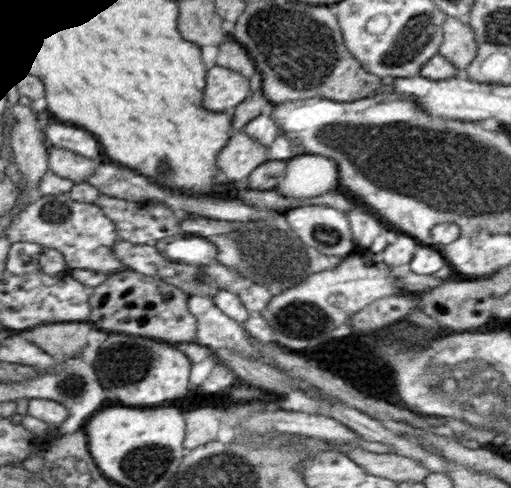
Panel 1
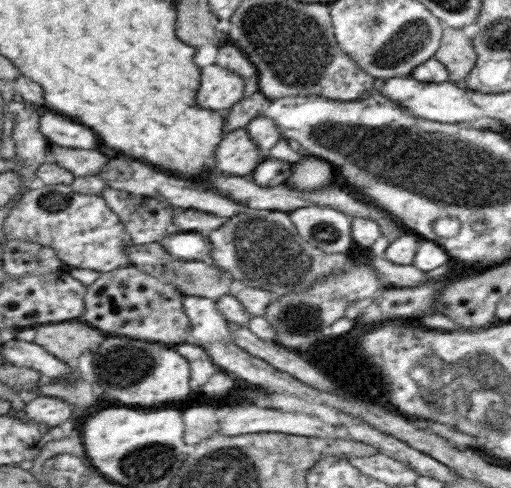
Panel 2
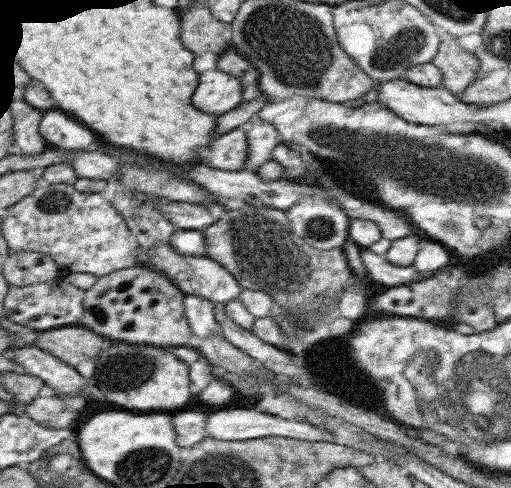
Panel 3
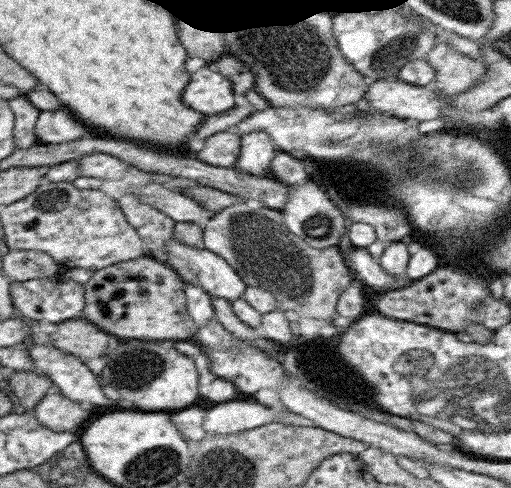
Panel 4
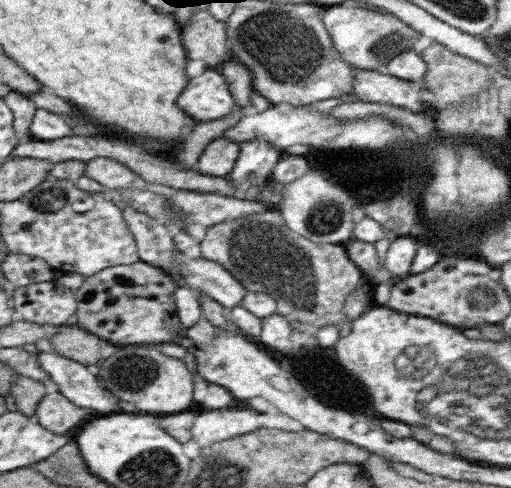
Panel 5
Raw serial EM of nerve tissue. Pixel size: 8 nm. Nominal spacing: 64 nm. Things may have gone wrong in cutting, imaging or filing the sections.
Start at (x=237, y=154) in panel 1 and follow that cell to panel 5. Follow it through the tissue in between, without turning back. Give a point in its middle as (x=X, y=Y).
(x=218, y=159)

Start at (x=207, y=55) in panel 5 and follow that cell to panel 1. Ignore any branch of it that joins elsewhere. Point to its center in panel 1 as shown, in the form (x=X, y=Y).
(x=199, y=22)

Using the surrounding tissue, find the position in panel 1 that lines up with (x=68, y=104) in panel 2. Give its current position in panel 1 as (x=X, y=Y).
(x=72, y=106)

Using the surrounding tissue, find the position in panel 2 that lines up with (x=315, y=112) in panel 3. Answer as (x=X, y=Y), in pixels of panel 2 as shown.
(x=314, y=112)

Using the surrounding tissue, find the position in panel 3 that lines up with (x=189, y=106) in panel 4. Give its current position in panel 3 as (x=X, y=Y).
(x=193, y=110)

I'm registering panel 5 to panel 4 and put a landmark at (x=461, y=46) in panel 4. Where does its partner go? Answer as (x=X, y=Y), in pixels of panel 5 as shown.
(x=459, y=40)

